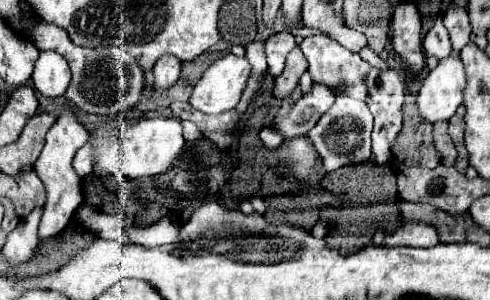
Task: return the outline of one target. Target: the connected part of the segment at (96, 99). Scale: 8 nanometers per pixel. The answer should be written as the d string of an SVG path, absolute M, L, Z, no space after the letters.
M38 19L34 25L32 41L38 49L58 51L68 61L74 82L70 83L66 91L70 93L66 95L66 99L74 107L94 115L118 115L132 109L138 103L140 91L144 85L144 73L128 51L120 47L96 47L96 49L76 47L64 29L50 25L42 19Z

